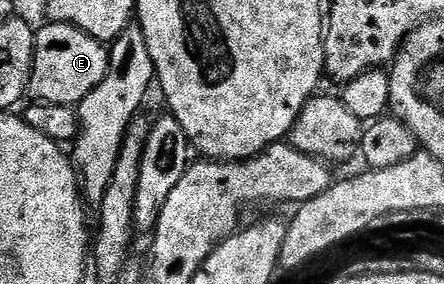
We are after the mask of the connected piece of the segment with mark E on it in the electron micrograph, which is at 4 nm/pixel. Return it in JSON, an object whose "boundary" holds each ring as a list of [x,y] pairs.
{"boundary":[[[47,21],[34,36],[34,63],[30,69],[29,93],[37,101],[77,107],[104,80],[110,51],[88,32],[63,22]]]}

